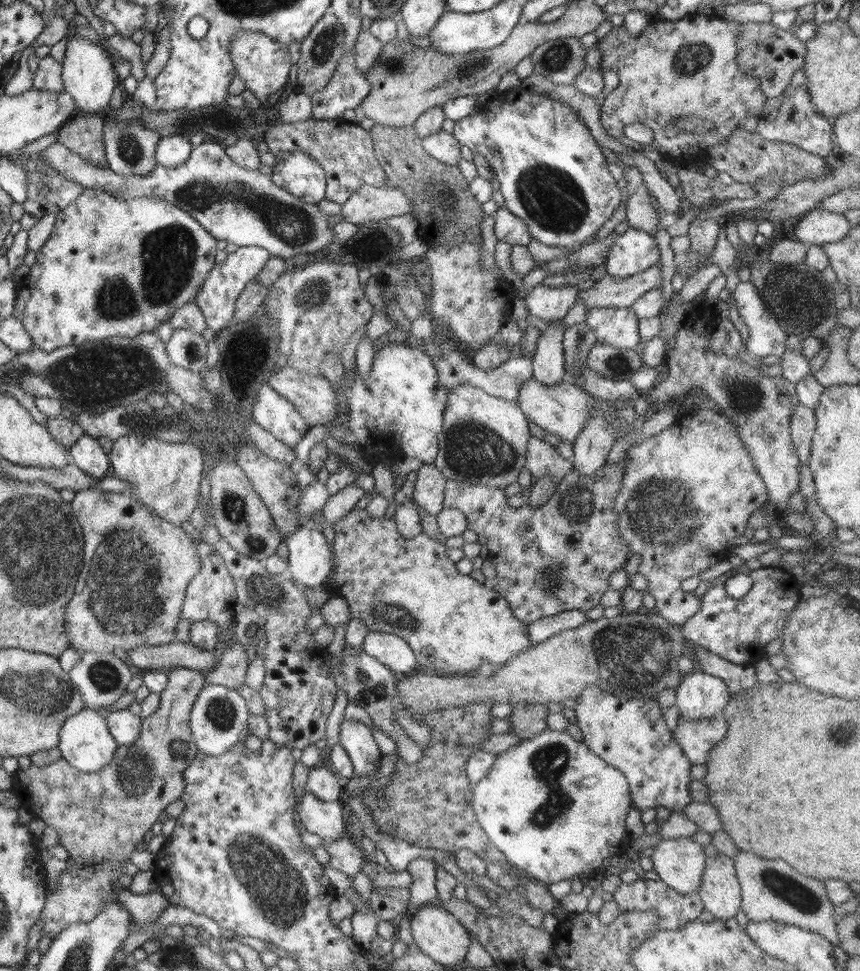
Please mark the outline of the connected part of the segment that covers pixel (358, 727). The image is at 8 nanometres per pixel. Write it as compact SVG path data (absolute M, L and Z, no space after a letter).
M344 719L339 732L339 744L344 747L353 764L354 777L375 776L382 753L372 737L373 727L350 719Z

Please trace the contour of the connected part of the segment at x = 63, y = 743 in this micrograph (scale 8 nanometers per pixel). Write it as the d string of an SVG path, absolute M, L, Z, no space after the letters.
M82 709L69 716L60 727L59 737L57 748L61 752L61 757L85 773L99 771L107 765L113 759L113 754L119 745L109 731L105 717L92 709Z

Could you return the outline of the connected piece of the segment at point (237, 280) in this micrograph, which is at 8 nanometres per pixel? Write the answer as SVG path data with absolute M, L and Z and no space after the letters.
M258 246L238 247L230 254L222 254L214 263L212 270L204 277L204 282L198 289L195 303L206 317L206 326L215 333L225 329L232 322L236 303L244 287L264 268L267 260L272 257L265 249Z

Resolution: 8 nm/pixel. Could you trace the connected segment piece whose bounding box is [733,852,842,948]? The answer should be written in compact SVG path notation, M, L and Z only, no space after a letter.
M740 852L733 859L735 872L741 886L741 911L754 922L773 920L821 934L833 945L842 948L834 923L834 910L828 900L826 887L819 879L805 876L784 860L764 859L756 854Z

